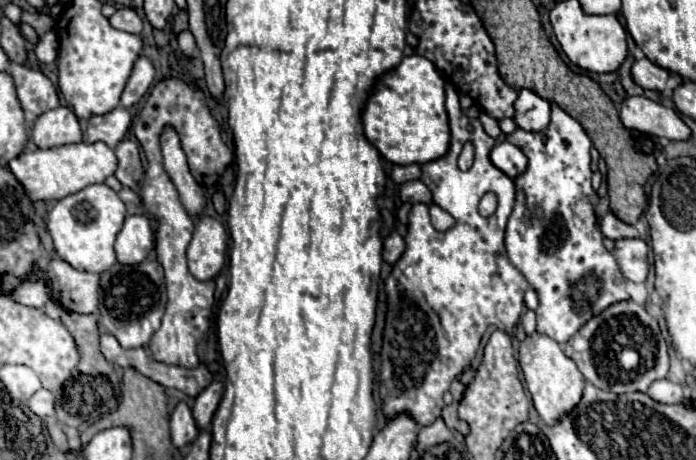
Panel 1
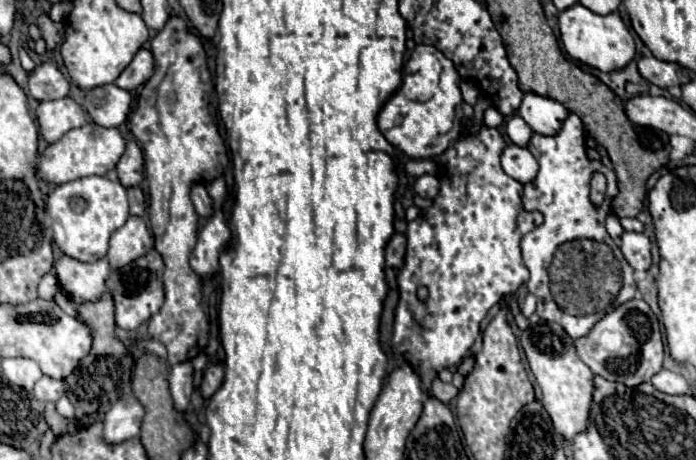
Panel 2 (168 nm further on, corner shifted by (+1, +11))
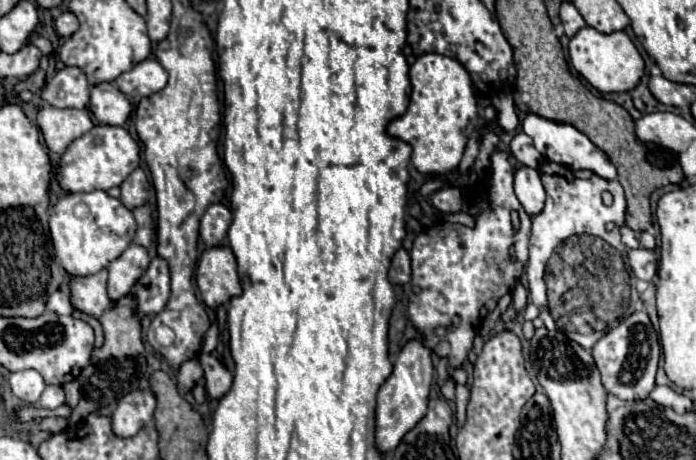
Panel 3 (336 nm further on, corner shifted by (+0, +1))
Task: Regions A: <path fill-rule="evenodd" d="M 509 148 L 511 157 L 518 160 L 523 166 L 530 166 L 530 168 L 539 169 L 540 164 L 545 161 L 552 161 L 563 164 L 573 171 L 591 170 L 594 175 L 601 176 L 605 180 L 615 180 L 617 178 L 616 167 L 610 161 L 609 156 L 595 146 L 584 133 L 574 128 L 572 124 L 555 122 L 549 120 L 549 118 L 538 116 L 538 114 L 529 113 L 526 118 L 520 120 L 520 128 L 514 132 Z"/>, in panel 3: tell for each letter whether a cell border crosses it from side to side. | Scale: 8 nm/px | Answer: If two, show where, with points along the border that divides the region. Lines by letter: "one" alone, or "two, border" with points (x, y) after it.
A: two, border (519, 128), (532, 140), (533, 146), (545, 160)

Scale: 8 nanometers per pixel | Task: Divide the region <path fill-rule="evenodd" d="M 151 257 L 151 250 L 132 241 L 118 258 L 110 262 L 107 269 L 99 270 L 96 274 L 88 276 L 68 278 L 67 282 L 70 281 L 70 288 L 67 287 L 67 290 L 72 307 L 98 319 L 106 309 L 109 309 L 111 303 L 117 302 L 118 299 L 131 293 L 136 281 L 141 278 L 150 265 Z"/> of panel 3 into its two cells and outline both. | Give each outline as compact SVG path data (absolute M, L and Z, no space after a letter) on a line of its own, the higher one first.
M131 242L129 246L107 267L107 291L111 303L129 295L142 274L150 265L151 250Z
M107 269L99 270L88 276L73 276L68 278L70 288L67 287L72 307L84 314L96 317L111 306L107 291Z

